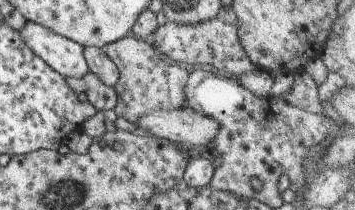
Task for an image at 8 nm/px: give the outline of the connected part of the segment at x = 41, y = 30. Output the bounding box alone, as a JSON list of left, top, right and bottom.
[18,21,88,78]

